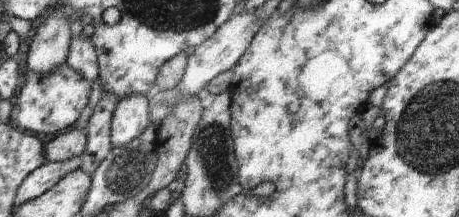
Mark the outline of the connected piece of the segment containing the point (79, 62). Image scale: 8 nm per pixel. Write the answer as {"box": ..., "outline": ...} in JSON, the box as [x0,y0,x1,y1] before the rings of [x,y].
{"box":[68,33,100,83],"outline":[[[80,33],[78,37],[72,39],[68,63],[76,71],[80,71],[80,75],[84,75],[84,79],[88,79],[90,83],[96,81],[98,75],[100,75],[100,55],[98,55],[98,49],[96,49],[94,41],[90,37],[86,37],[84,33]]]}

